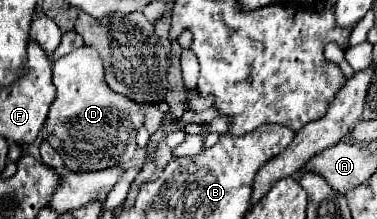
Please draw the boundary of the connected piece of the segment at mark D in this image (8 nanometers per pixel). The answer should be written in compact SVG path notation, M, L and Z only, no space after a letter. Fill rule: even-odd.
M81 46L53 62L53 84L57 98L51 104L45 132L47 142L61 154L65 168L73 172L103 170L133 158L135 134L143 124L143 110L107 86L101 58L93 48Z

